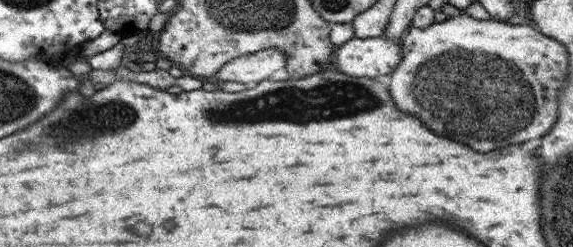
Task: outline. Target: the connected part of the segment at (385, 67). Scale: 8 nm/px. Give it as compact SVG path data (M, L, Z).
M385 36L370 38L353 38L336 47L334 52L337 57L339 71L345 75L362 78L374 78L379 75L389 75L401 63L401 40L389 40Z

